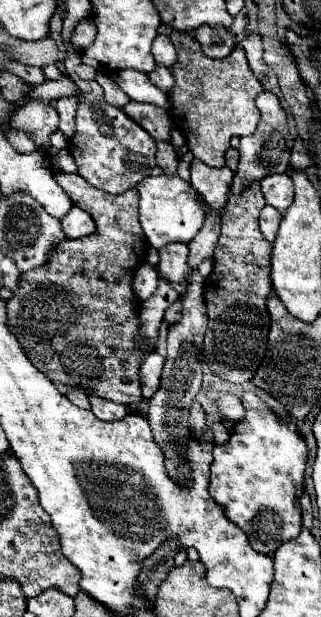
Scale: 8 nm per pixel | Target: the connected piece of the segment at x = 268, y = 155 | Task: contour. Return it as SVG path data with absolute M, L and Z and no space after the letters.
M267 90L257 96L255 104L257 104L257 108L261 112L261 122L259 122L255 134L241 138L241 146L239 146L241 160L239 160L239 170L237 170L233 186L231 186L231 194L241 194L249 186L249 182L261 180L261 178L265 178L265 176L269 176L273 172L283 174L289 168L293 138L287 132L287 114L285 114L285 110L281 108L277 96L267 92Z

